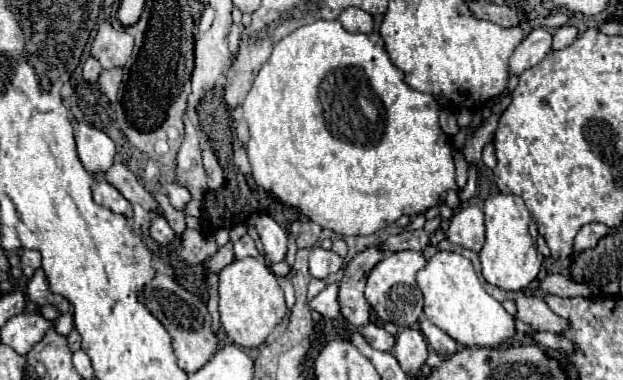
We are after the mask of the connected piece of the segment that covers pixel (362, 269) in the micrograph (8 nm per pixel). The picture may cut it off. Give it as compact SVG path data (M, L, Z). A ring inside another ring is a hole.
M370 246L348 262L344 276L340 280L340 292L338 292L340 312L354 326L370 322L370 304L364 298L364 284L370 270L380 260L382 260L382 250L378 250L378 246Z

